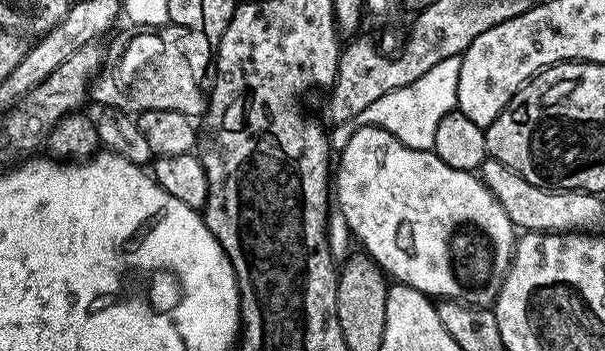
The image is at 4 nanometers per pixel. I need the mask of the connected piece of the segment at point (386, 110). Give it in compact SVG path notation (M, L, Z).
M459 57L444 59L407 87L388 92L374 101L351 121L335 124L329 134L331 148L340 153L348 145L353 130L361 126L374 125L396 135L406 146L416 150L431 150L435 143L436 127L439 126L440 119L457 108L461 66L462 60Z

